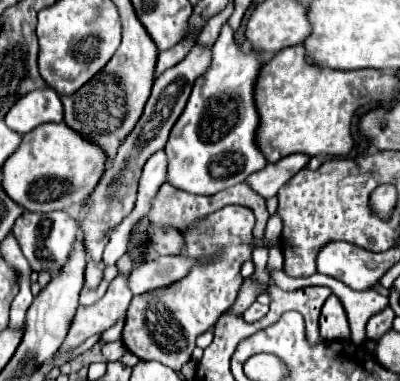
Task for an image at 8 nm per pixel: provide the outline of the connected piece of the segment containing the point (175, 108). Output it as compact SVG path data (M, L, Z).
M194 44L182 62L168 68L160 78L156 78L156 82L152 86L152 94L146 102L144 114L138 120L138 124L134 126L134 132L130 132L130 136L122 142L122 146L118 148L118 154L108 164L96 190L88 196L88 202L80 210L80 228L84 234L88 258L92 258L96 262L102 260L102 252L106 246L106 232L110 228L114 228L114 224L118 224L118 220L122 220L134 208L142 166L154 152L164 148L166 136L170 134L174 120L178 120L178 116L182 114L194 82L198 80L198 76L202 76L210 68L210 62L212 62L212 50L204 48L200 44Z

